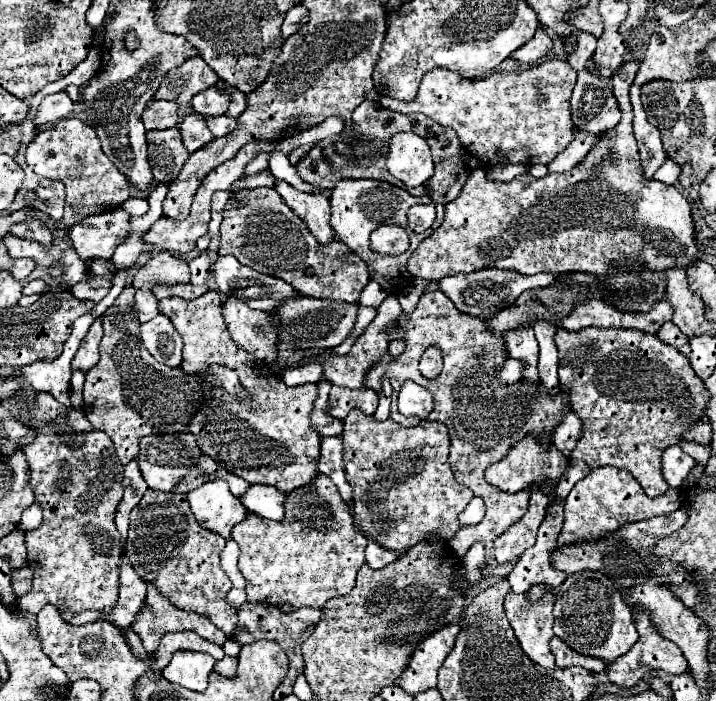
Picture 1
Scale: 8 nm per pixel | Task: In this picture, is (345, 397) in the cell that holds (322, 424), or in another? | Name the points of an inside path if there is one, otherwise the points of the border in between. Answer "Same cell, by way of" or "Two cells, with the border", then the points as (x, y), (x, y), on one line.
Two cells, with the border (332, 385), (331, 391), (329, 392), (326, 413), (330, 417), (335, 417), (336, 419), (344, 421)

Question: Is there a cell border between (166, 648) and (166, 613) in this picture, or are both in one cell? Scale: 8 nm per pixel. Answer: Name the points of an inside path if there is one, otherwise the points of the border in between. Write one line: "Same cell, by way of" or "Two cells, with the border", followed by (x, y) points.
Two cells, with the border (150, 655), (157, 653), (157, 648), (163, 636), (175, 632), (195, 632), (201, 638), (222, 646)

